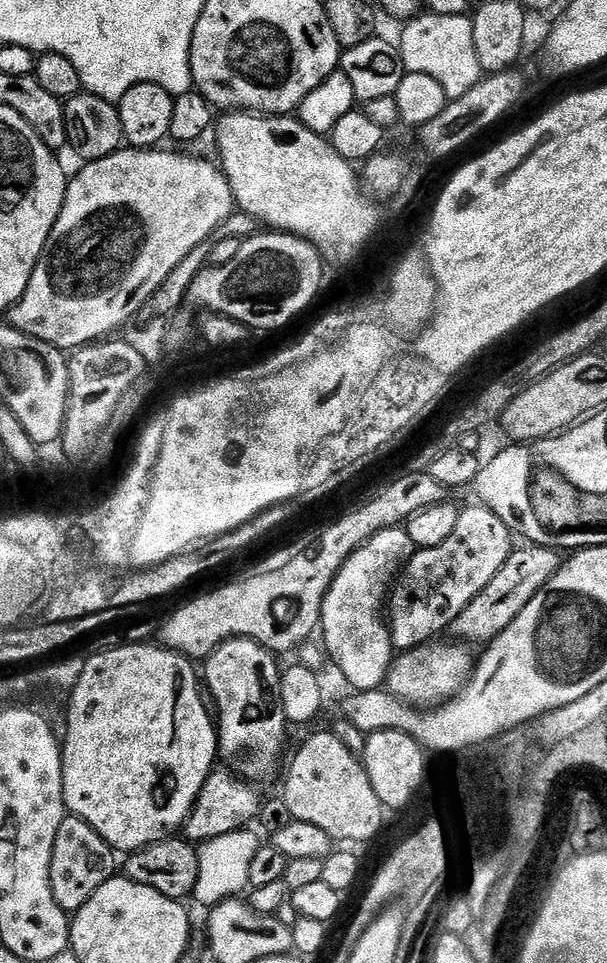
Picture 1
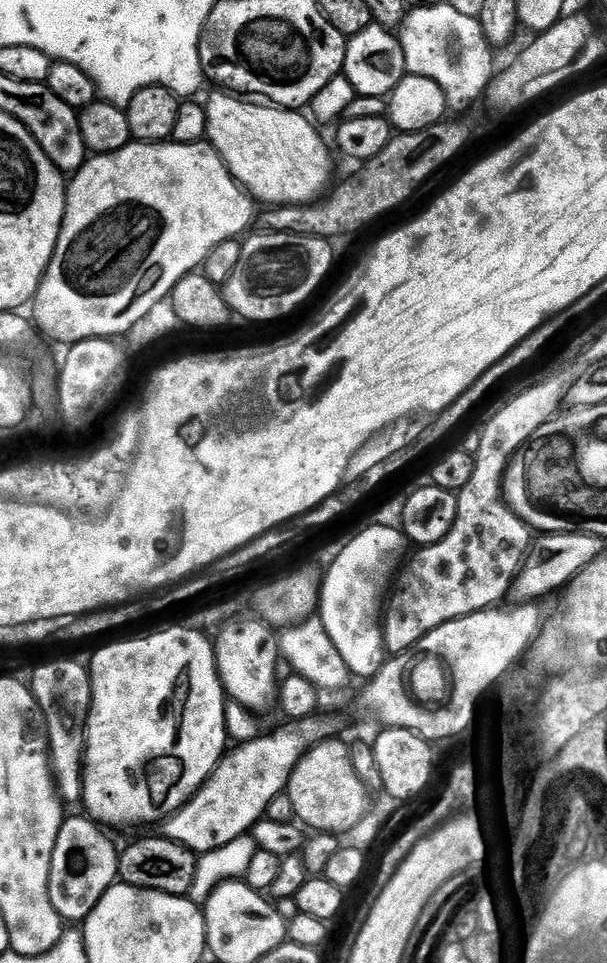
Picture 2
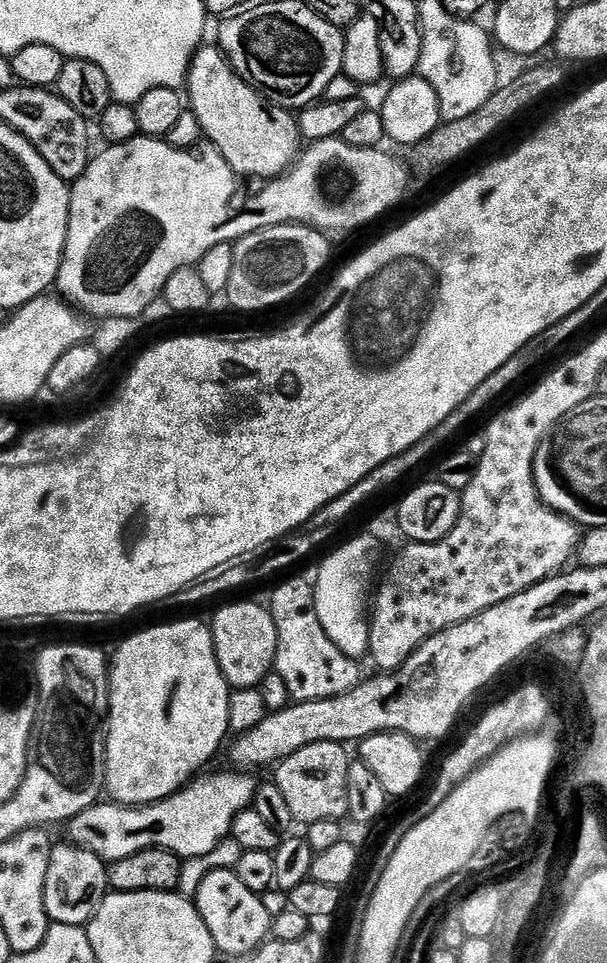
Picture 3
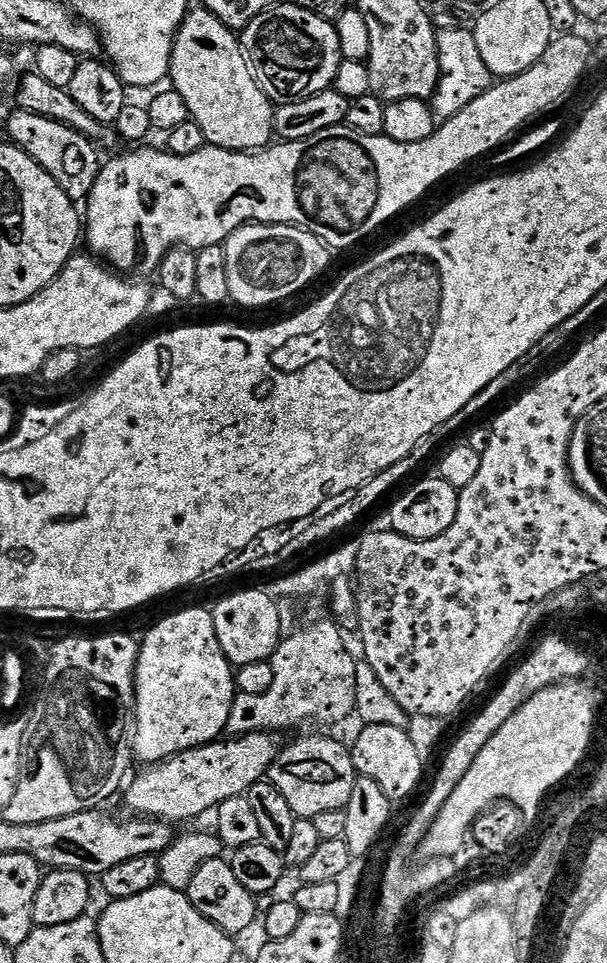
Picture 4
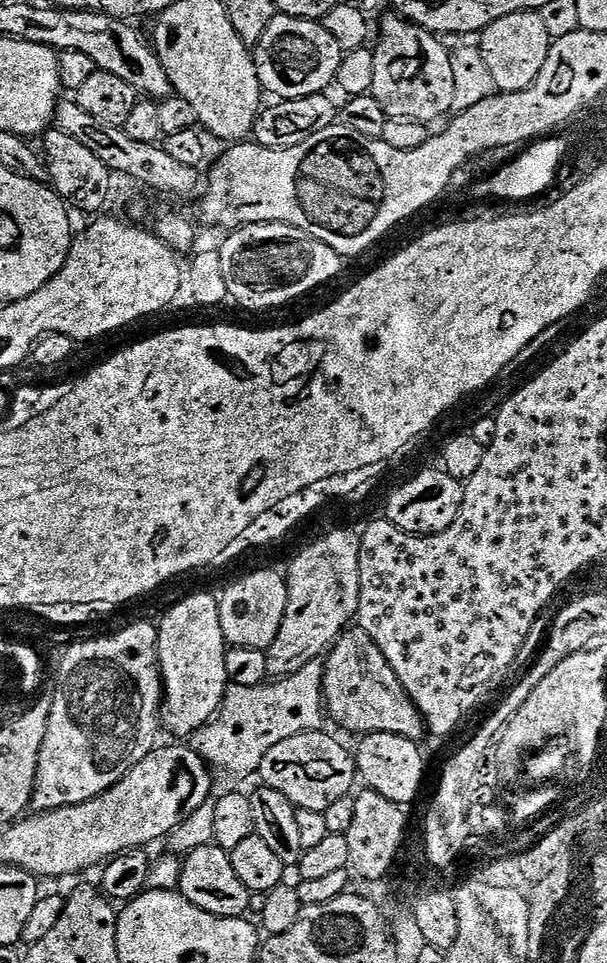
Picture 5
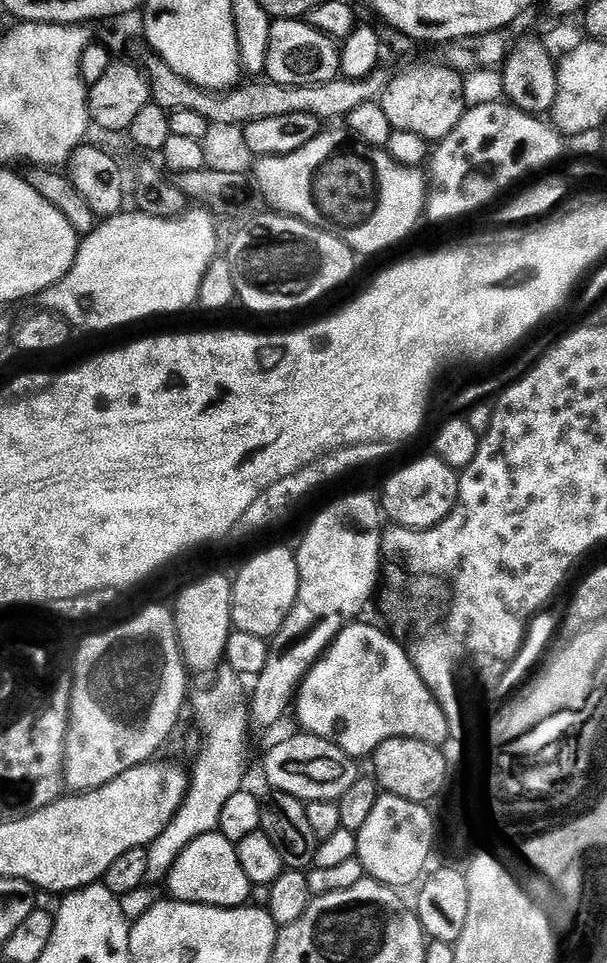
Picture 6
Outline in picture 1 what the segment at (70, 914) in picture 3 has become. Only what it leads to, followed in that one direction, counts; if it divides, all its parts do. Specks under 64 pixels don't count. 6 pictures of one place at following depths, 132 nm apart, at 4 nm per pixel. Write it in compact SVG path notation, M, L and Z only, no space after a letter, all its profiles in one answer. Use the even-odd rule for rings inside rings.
M68 814L62 826L58 826L58 838L54 838L54 854L50 862L50 886L54 890L54 898L58 906L69 914L75 912L102 886L118 872L117 853L95 832L85 820Z

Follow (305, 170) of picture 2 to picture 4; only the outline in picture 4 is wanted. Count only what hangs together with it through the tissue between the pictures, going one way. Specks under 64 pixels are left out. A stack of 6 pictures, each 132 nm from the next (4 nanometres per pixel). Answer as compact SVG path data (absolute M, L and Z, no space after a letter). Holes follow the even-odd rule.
M200 6L198 10L189 11L177 31L173 42L170 83L182 98L186 98L188 115L202 126L205 141L213 148L225 148L231 152L258 152L273 143L274 105L266 93L260 89L258 82L248 68L248 59L240 47L237 33L227 28L213 12Z

